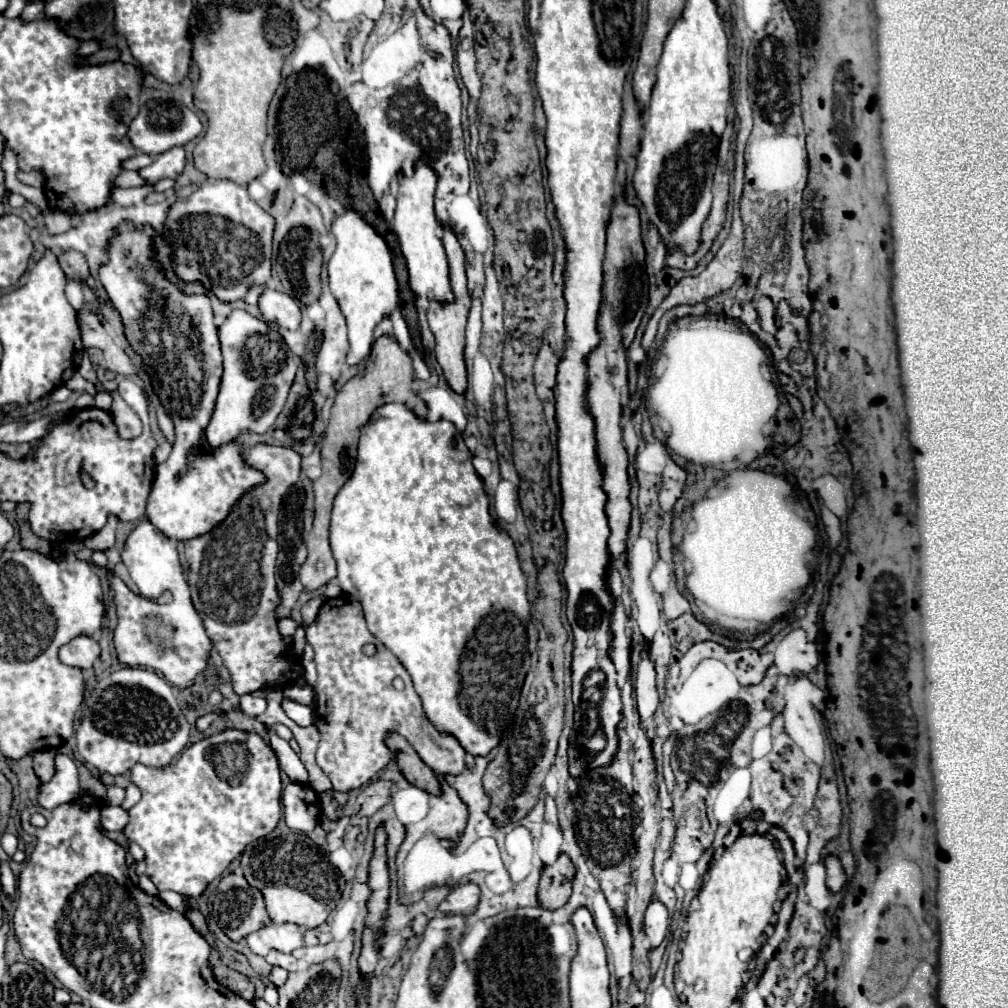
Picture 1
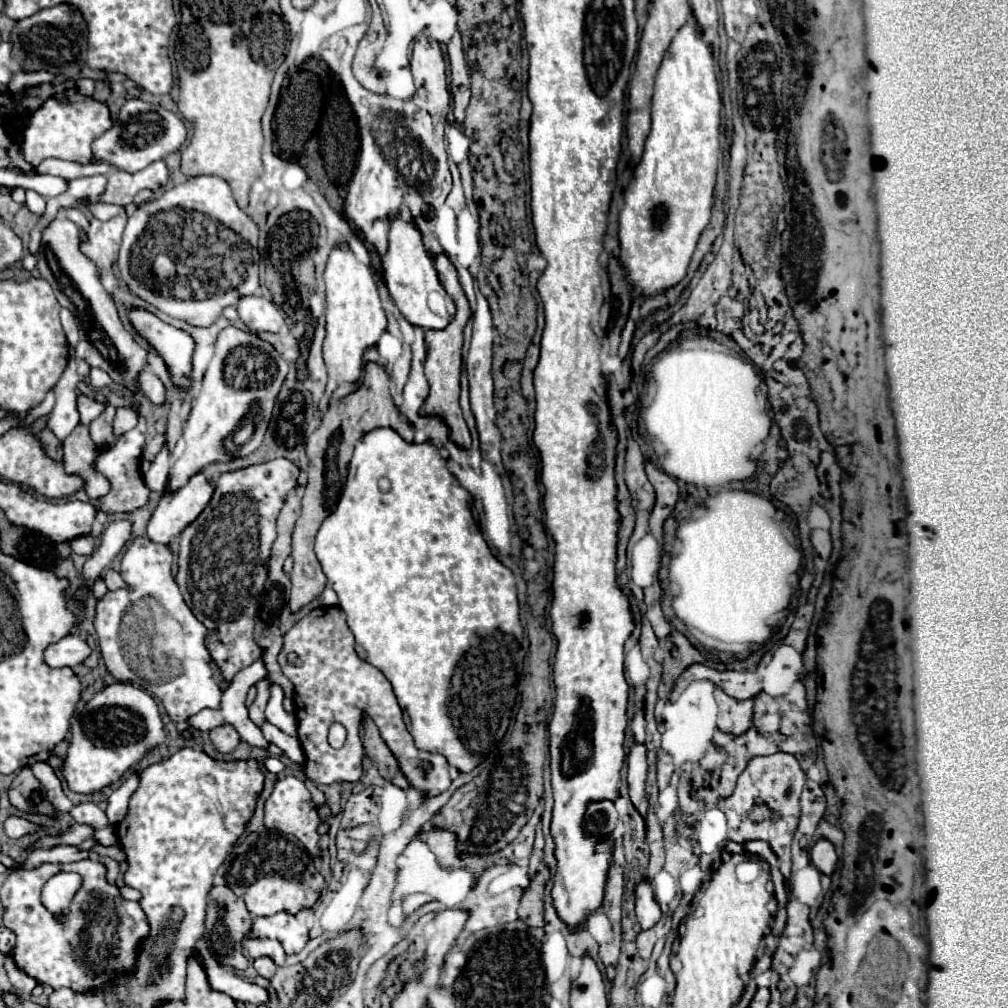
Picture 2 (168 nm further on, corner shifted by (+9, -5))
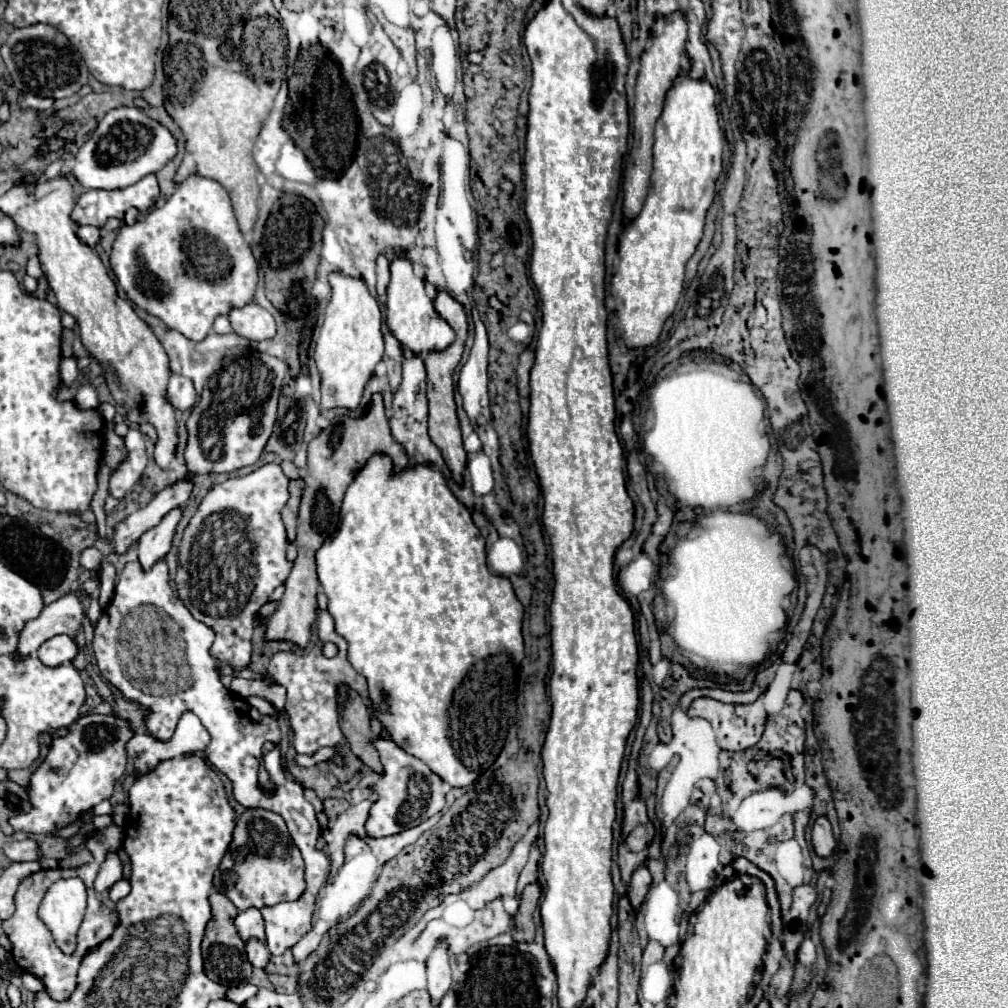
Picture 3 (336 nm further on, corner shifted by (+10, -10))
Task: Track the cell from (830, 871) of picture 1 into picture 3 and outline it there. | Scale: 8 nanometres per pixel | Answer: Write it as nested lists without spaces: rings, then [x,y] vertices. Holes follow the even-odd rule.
[[[818,816],[814,820],[814,826],[812,826],[812,844],[814,844],[814,850],[818,856],[830,856],[834,846],[836,846],[836,840],[832,836],[832,826],[828,822],[826,816]]]

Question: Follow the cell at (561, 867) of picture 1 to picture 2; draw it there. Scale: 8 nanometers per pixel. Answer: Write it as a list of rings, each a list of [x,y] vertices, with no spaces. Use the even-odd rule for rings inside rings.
[[[539,865],[535,877],[531,879],[531,885],[525,889],[525,895],[519,905],[519,919],[523,919],[531,927],[543,927],[543,899],[545,899],[545,885],[549,881],[549,869],[545,865]]]

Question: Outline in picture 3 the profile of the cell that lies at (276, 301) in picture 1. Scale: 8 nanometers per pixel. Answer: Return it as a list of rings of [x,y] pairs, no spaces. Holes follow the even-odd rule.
[[[246,304],[244,308],[234,308],[228,314],[232,330],[246,340],[268,340],[276,334],[276,322],[270,312],[258,304]]]

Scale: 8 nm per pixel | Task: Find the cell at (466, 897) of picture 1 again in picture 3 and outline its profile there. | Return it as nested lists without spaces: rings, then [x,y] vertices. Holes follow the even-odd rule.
[[[438,944],[432,956],[428,958],[428,994],[432,998],[432,1006],[438,1006],[446,992],[450,990],[452,976],[448,964],[448,952],[444,944]]]

